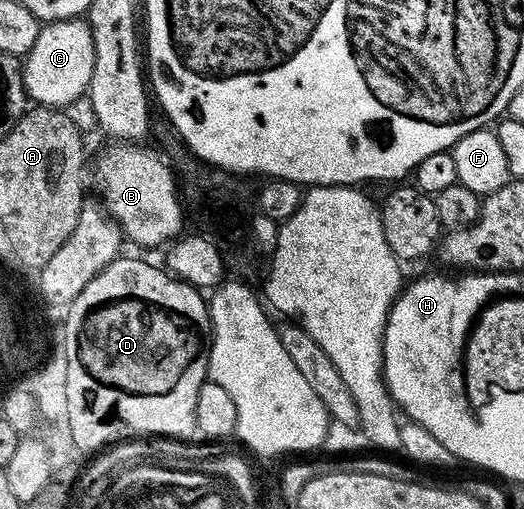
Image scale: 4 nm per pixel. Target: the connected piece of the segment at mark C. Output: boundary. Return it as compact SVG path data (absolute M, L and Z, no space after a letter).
M70 20L42 25L39 40L35 40L35 48L31 48L31 52L23 62L25 93L36 105L64 108L71 100L82 97L88 91L94 65L95 45L92 44L88 21Z

